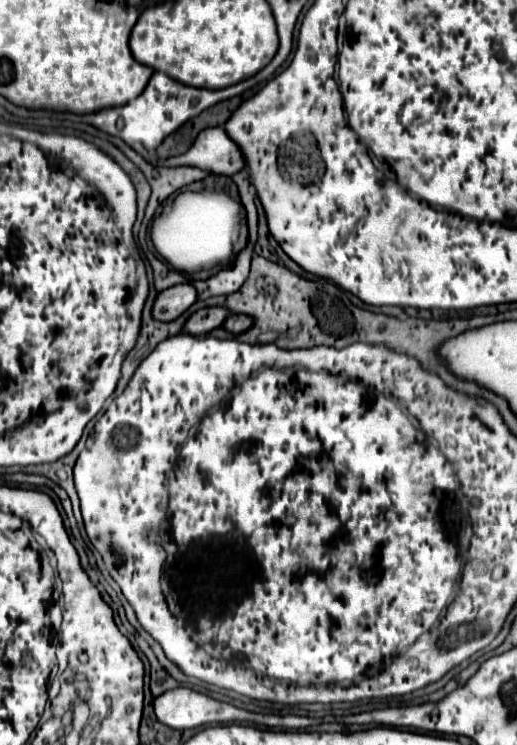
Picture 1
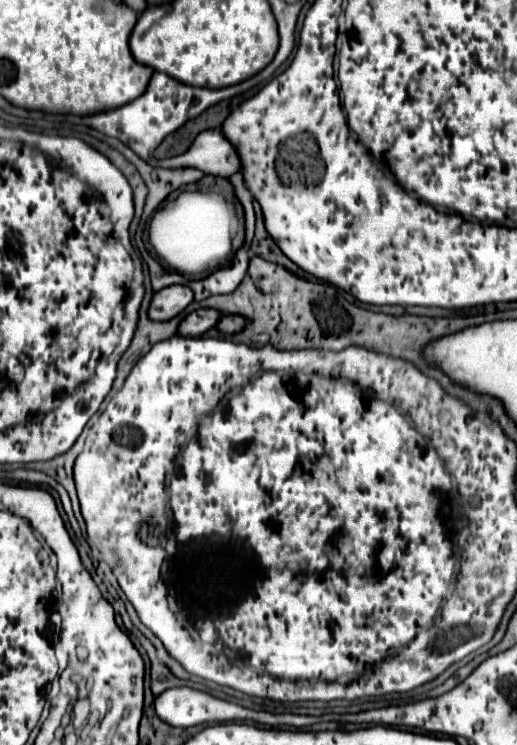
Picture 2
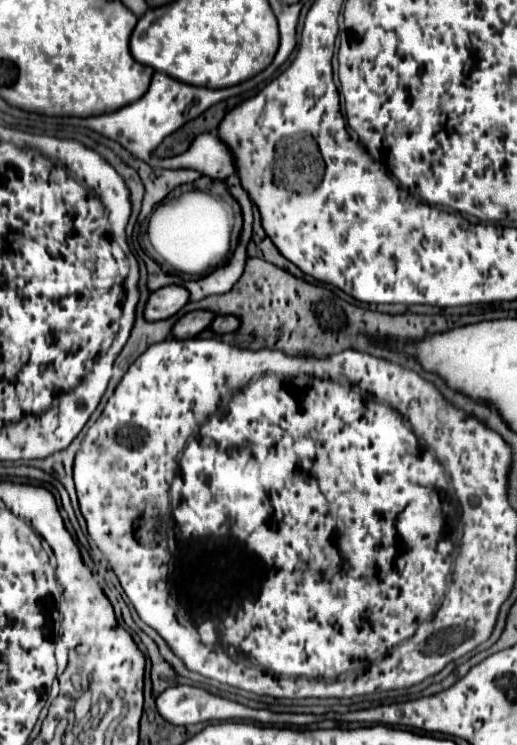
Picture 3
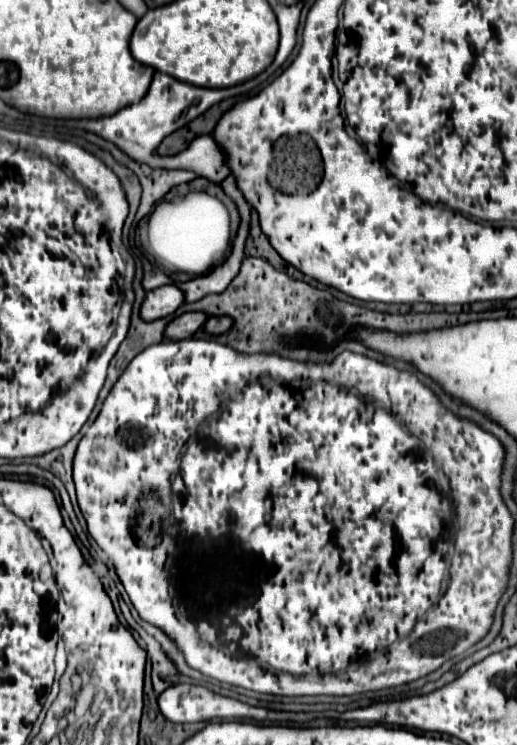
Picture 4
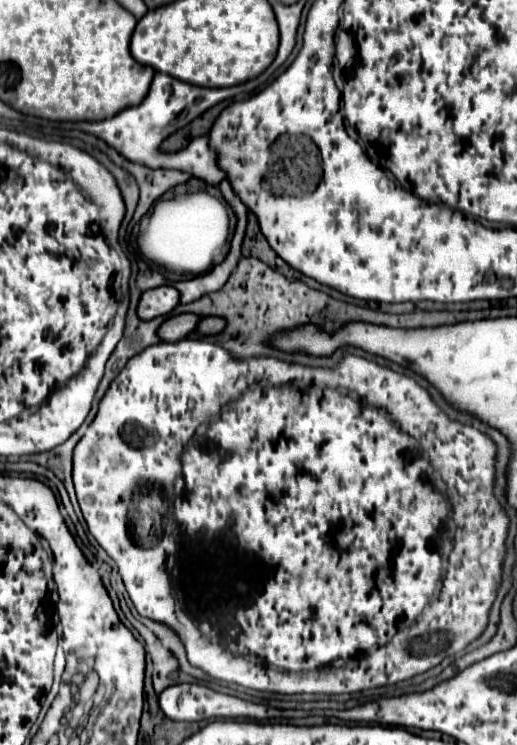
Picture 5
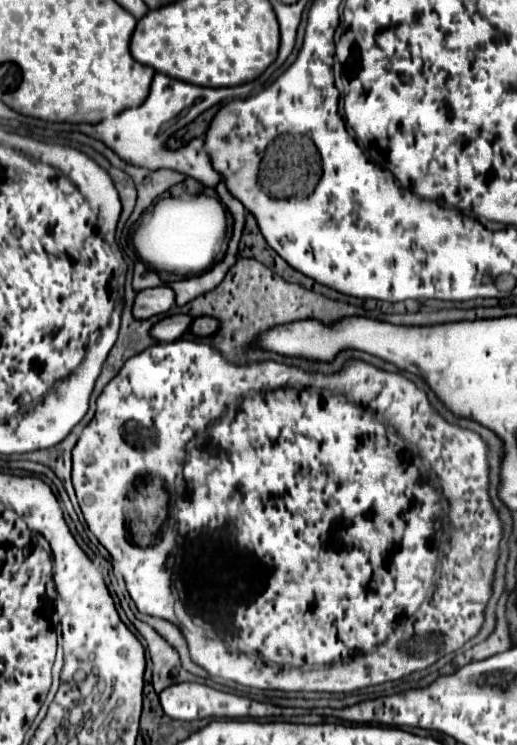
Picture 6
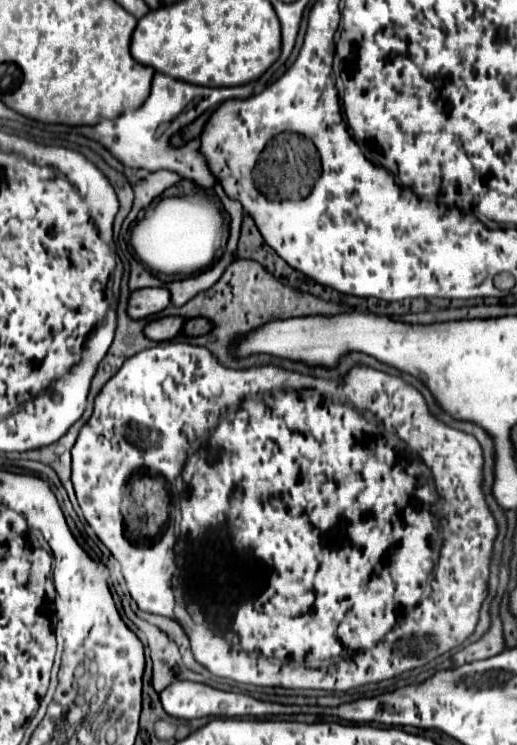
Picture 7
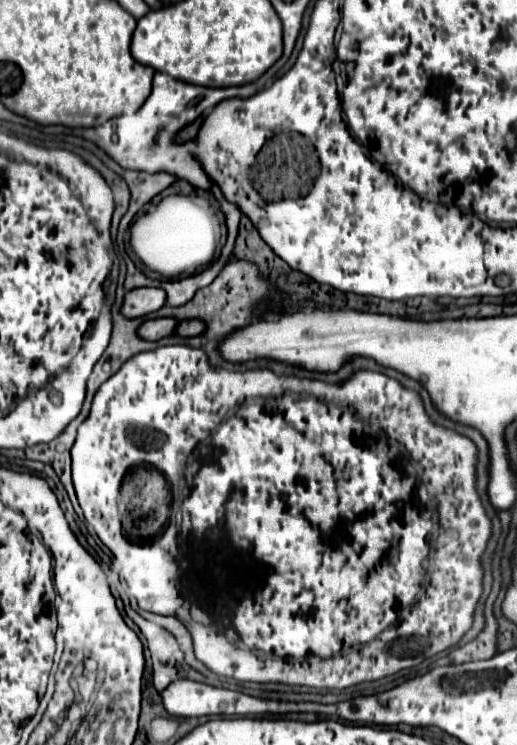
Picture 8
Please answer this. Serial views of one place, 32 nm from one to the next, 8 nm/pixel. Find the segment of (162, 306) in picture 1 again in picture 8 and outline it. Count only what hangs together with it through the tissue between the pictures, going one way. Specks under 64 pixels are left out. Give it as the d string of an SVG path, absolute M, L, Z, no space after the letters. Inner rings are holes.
M134 288L126 292L122 314L126 318L142 318L150 312L156 312L166 304L166 292L162 288Z

